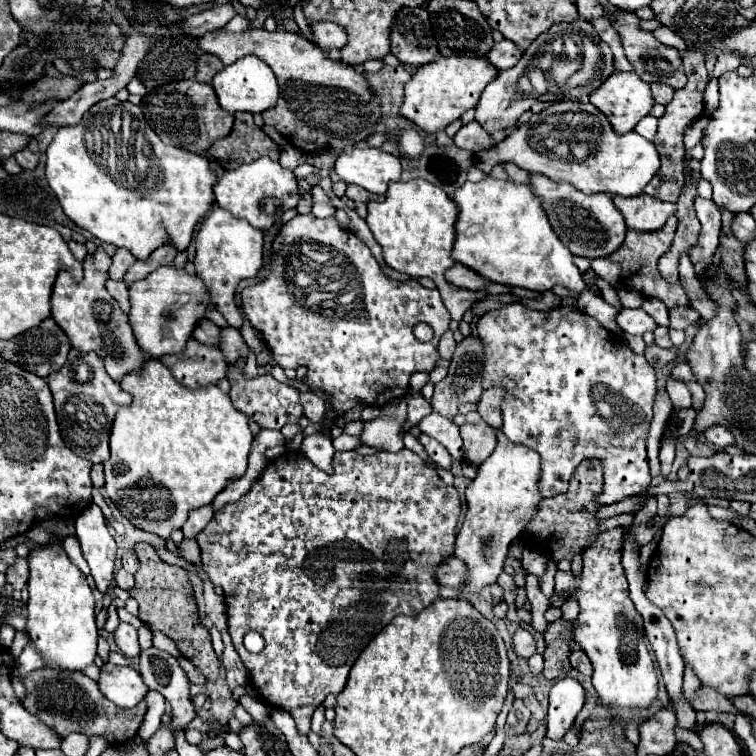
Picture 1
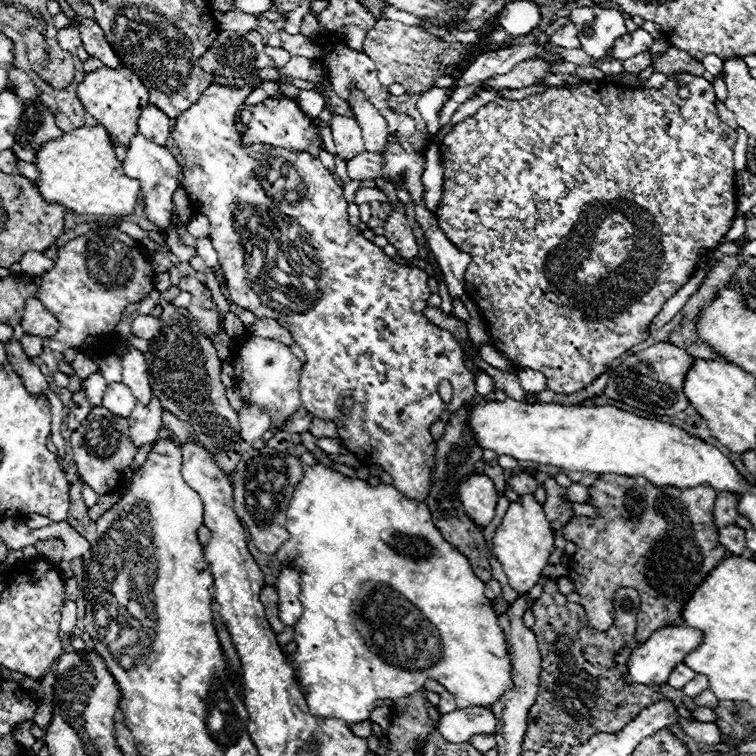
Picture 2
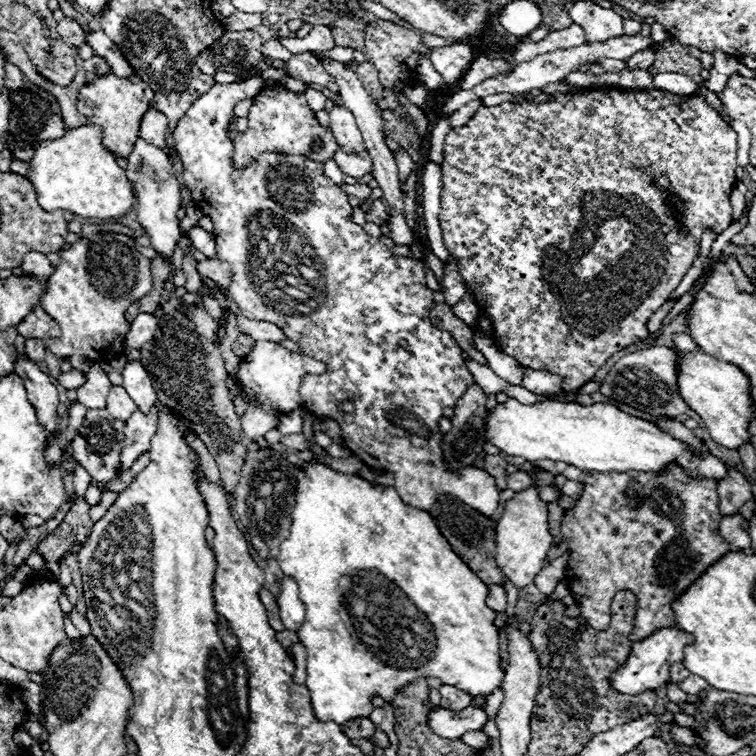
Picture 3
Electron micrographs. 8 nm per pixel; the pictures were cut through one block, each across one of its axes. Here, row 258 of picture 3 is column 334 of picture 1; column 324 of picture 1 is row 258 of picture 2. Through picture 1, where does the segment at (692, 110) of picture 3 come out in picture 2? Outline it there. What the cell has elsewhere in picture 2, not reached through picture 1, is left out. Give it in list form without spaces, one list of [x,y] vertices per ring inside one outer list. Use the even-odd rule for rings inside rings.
[[[672,74],[668,84],[660,90],[632,90],[606,80],[584,82],[580,86],[552,86],[544,94],[534,94],[524,100],[494,100],[482,106],[478,114],[466,118],[466,122],[452,126],[452,130],[440,142],[440,156],[444,166],[444,194],[436,216],[446,238],[458,250],[472,256],[472,262],[468,264],[464,274],[466,294],[480,308],[484,324],[490,332],[492,346],[504,356],[508,356],[518,368],[532,368],[546,374],[548,390],[554,390],[558,394],[574,394],[586,384],[594,382],[610,366],[610,362],[622,356],[628,348],[644,342],[650,336],[648,324],[660,312],[664,302],[690,280],[702,250],[710,250],[718,244],[722,236],[728,234],[730,224],[736,216],[736,184],[732,164],[736,130],[732,130],[720,120],[714,100],[716,94],[712,84],[704,78],[696,78],[690,74]],[[678,80],[686,82],[690,88],[688,100],[678,98]],[[614,276],[620,276],[620,286],[606,286],[604,280],[614,280]]]

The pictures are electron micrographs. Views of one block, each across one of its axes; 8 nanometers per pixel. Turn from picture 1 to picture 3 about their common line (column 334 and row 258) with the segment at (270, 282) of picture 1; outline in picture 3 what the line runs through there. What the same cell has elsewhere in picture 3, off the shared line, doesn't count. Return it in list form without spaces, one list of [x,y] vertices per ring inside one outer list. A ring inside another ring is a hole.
[[[252,78],[252,80],[240,82],[240,84],[238,82],[232,82],[232,84],[214,84],[182,116],[182,120],[178,122],[176,132],[174,132],[176,150],[178,150],[180,160],[182,160],[182,166],[184,166],[184,184],[190,188],[192,198],[200,204],[200,212],[204,216],[210,216],[214,220],[214,238],[216,238],[218,258],[230,262],[230,266],[232,266],[230,294],[232,294],[234,302],[244,312],[242,316],[246,316],[250,320],[258,320],[258,322],[272,322],[272,324],[276,324],[284,332],[284,336],[288,340],[300,344],[298,348],[302,350],[302,354],[306,354],[308,358],[320,360],[320,362],[324,362],[328,366],[328,372],[322,374],[322,376],[308,374],[306,378],[302,378],[302,386],[298,390],[300,392],[300,398],[302,398],[302,406],[308,412],[316,414],[316,416],[326,416],[326,418],[336,420],[340,424],[344,444],[364,464],[368,464],[372,468],[382,468],[382,470],[392,472],[394,478],[396,478],[396,492],[400,494],[400,498],[406,504],[410,504],[410,506],[414,506],[418,510],[430,512],[430,508],[434,506],[434,502],[436,502],[436,498],[440,494],[450,494],[450,496],[456,496],[458,500],[466,502],[474,510],[482,512],[484,516],[492,516],[494,510],[498,508],[498,492],[500,492],[496,488],[494,478],[486,470],[476,468],[476,466],[466,466],[462,470],[450,470],[442,462],[442,438],[444,438],[444,434],[440,434],[438,420],[440,420],[440,416],[442,416],[442,412],[444,412],[446,406],[454,406],[458,402],[458,398],[464,394],[464,390],[468,388],[468,384],[474,382],[474,378],[468,372],[468,368],[466,368],[466,364],[464,364],[464,360],[460,356],[462,350],[456,344],[456,340],[446,330],[434,328],[432,322],[430,322],[430,310],[434,306],[434,298],[432,298],[432,290],[426,286],[422,264],[418,260],[412,260],[412,258],[406,258],[406,256],[394,256],[390,252],[390,248],[386,248],[378,238],[368,236],[362,230],[362,226],[354,224],[352,222],[352,206],[348,204],[348,194],[340,186],[336,186],[330,178],[324,176],[324,170],[322,170],[322,164],[320,162],[314,162],[314,160],[308,160],[308,158],[302,158],[302,156],[296,156],[294,158],[294,156],[286,156],[286,154],[262,154],[244,172],[232,168],[232,150],[234,150],[234,144],[228,138],[228,126],[230,126],[230,120],[232,120],[232,110],[234,110],[234,106],[240,100],[246,100],[246,98],[256,96],[262,90],[262,86],[264,86],[264,80],[262,78]],[[276,268],[282,268],[282,276],[288,276],[288,282],[290,284],[284,282],[284,278],[282,280],[276,280],[276,276],[274,276],[274,270]]]

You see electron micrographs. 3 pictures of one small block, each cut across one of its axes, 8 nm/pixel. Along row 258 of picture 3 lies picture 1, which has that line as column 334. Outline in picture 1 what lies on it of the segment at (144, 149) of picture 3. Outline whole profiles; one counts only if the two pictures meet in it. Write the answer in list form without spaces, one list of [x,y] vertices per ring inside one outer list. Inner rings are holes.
[[[354,148],[342,152],[334,170],[346,184],[358,184],[374,194],[384,194],[390,180],[400,180],[400,160],[380,148]]]

